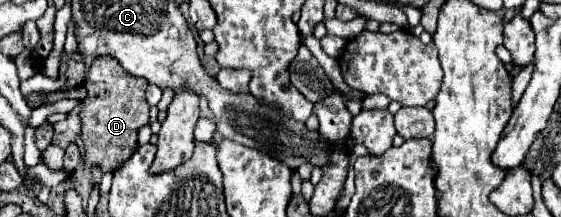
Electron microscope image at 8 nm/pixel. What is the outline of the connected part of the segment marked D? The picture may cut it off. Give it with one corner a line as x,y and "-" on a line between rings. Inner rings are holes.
99,56
97,60
93,60
89,72
85,74
85,88
87,88
87,98
83,100
83,106
81,106
83,146
71,144
67,148
67,152
65,152
65,168
67,170
75,170
77,164
81,162
81,158
85,158
87,174
91,174
91,166
93,164
99,164
103,174
105,172
113,172
117,168
117,164
121,164
121,160
129,160
129,156
133,156
133,152
137,150
137,130
149,122
149,104
145,100
147,82
125,74
119,68
117,60
109,60
109,56

